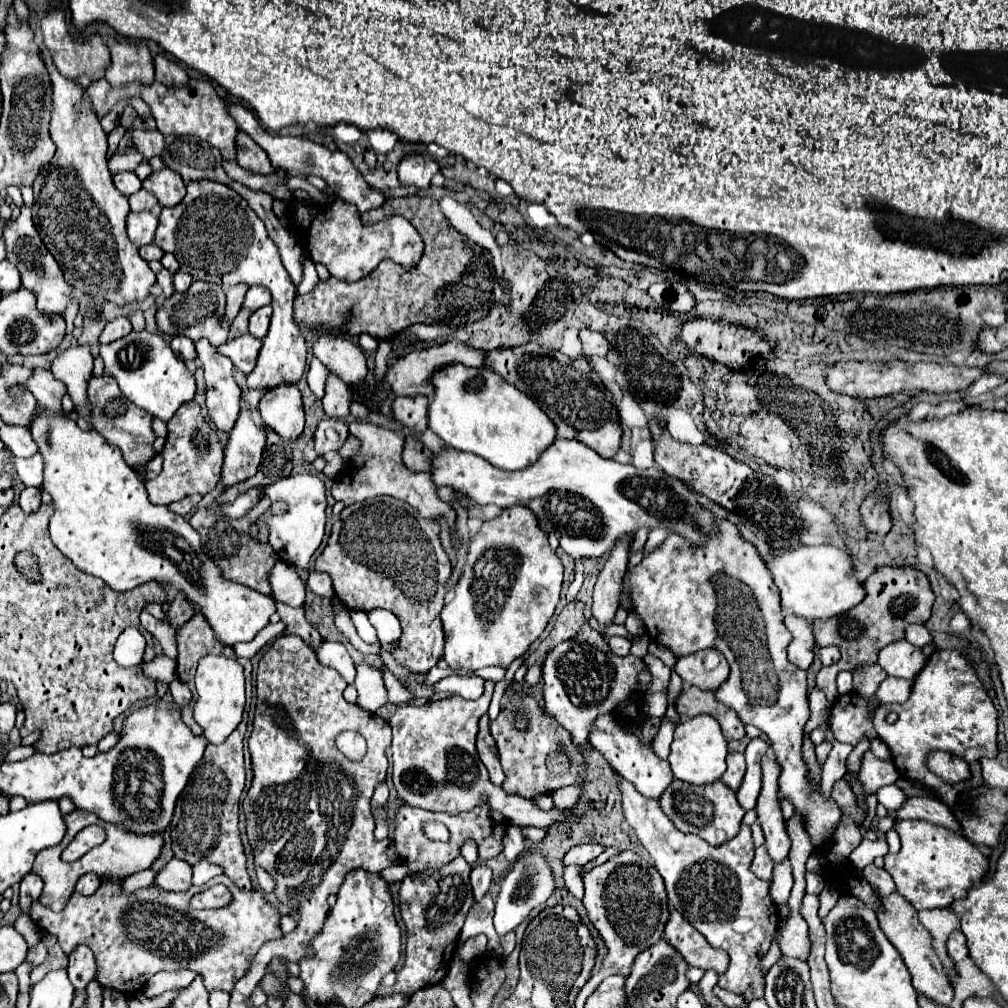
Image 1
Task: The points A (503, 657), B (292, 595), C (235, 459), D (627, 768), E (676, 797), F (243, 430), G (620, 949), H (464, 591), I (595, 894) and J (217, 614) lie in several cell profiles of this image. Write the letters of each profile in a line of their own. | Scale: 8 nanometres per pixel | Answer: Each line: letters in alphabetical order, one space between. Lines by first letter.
A H
B
C F
D
E
G I
J

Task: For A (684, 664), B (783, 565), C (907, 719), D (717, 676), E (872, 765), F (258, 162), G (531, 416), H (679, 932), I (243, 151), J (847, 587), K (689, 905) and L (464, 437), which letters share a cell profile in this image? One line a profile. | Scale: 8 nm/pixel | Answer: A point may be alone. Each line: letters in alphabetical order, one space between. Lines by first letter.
A D
B J
C
E
F I
G L
H
K

